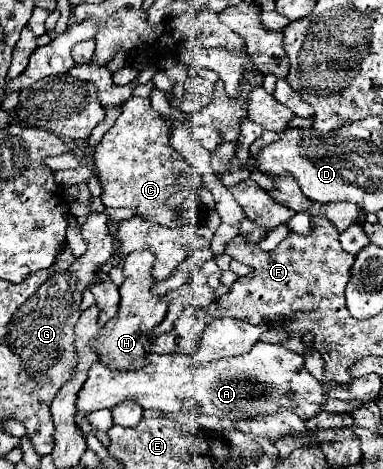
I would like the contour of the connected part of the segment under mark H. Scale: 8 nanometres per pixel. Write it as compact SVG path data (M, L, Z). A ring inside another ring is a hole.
M148 250L142 252L132 252L124 258L122 270L126 274L126 280L120 286L120 304L118 312L106 326L98 330L98 336L94 338L94 350L100 356L100 362L104 366L112 366L112 370L138 370L140 366L146 364L148 356L148 344L152 338L148 338L148 332L156 328L164 316L168 302L164 302L162 296L152 294L152 264L154 264L154 254Z

